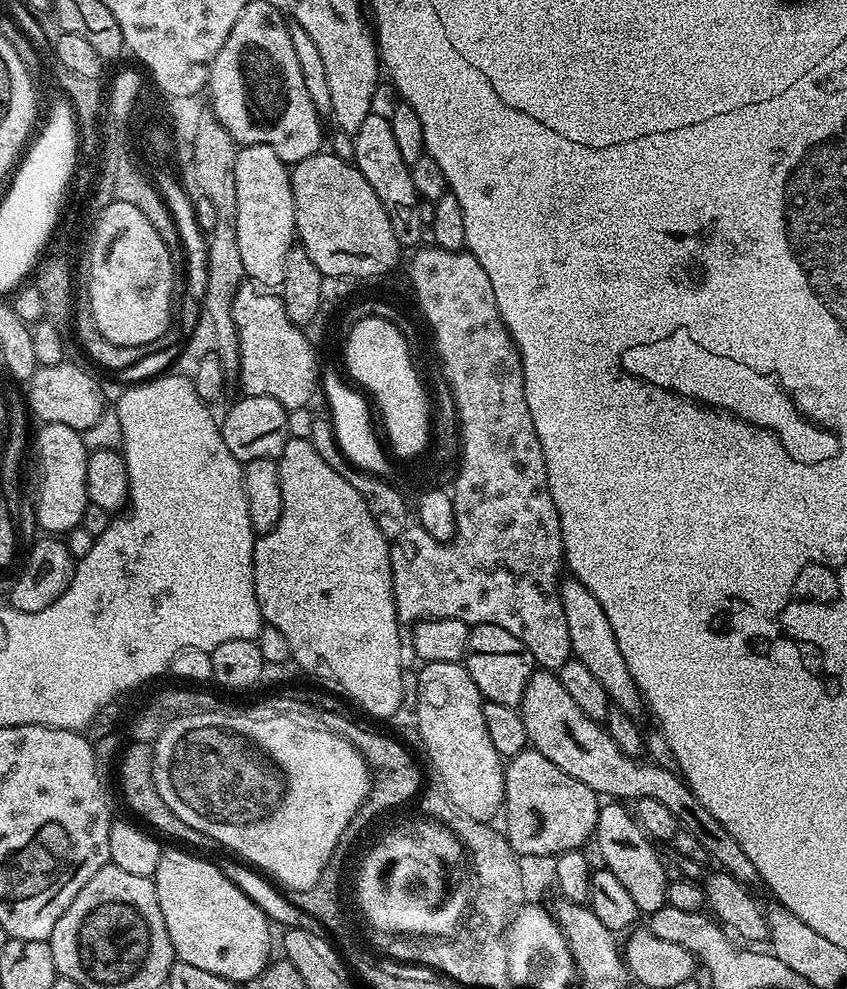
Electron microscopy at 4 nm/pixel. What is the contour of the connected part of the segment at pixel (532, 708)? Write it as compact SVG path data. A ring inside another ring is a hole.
M533 671L518 711L527 743L546 754L546 758L550 758L550 762L554 762L558 770L570 774L570 778L578 778L578 782L586 782L590 790L604 798L635 802L645 796L662 802L662 806L666 806L670 809L670 814L674 814L677 825L683 831L694 834L698 842L702 842L702 850L706 850L709 861L719 871L736 878L749 890L761 883L754 862L746 858L746 850L742 850L734 834L730 834L730 830L726 830L726 826L722 826L722 822L718 822L718 818L714 818L714 814L710 814L710 810L706 810L706 806L698 802L683 779L671 767L656 766L622 753L605 727L599 721L586 717L574 703L574 698L566 694L555 671Z

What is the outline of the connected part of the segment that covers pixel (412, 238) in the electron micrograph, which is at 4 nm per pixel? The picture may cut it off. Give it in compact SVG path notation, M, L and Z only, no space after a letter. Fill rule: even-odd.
M374 110L358 126L354 134L354 163L356 169L370 182L374 194L378 194L378 202L386 210L390 218L390 227L394 229L394 238L398 238L401 249L412 250L421 243L426 236L426 220L420 217L418 195L414 188L409 164L402 158L398 145L394 139L394 130L390 130L390 122L385 113ZM420 240L420 241L419 241Z

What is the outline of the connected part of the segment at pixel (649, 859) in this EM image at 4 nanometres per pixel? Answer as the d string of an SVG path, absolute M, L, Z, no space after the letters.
M620 802L601 803L594 845L596 844L601 858L604 859L601 860L603 867L608 868L610 874L614 874L614 878L618 878L618 882L622 882L622 887L634 897L634 906L638 906L642 914L651 914L667 905L666 890L670 876L666 874L668 872L661 853L656 853L657 845L640 829L635 815L624 808L627 807Z

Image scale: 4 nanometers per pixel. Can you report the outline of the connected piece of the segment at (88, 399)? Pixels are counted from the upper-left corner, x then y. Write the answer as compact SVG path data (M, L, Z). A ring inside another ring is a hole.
M65 362L37 367L32 379L27 381L27 407L31 415L40 419L44 424L65 424L77 430L94 426L106 407L106 400L100 393L100 384L88 372L83 372L76 364Z

